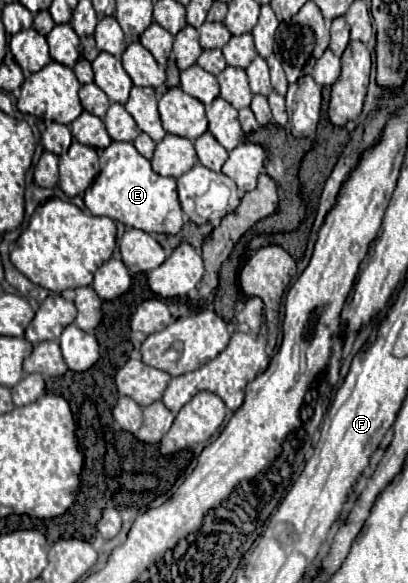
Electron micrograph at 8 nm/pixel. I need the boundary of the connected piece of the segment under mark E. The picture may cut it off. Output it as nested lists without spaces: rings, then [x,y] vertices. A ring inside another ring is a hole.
[[[112,142],[100,152],[100,174],[86,190],[84,204],[94,216],[108,216],[148,234],[178,234],[184,224],[176,180],[158,176],[130,142]]]

